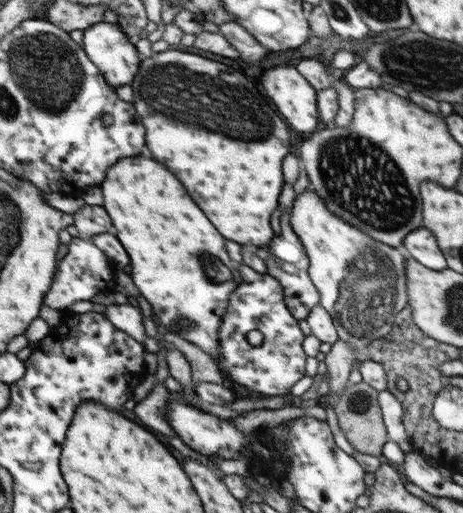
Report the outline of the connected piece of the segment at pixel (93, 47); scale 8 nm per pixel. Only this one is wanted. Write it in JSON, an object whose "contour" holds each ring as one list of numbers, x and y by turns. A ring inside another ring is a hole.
{"contour":[[100,22,83,32,83,49,99,69,108,73,108,83,114,89,132,83,141,67,140,57,118,23]]}

